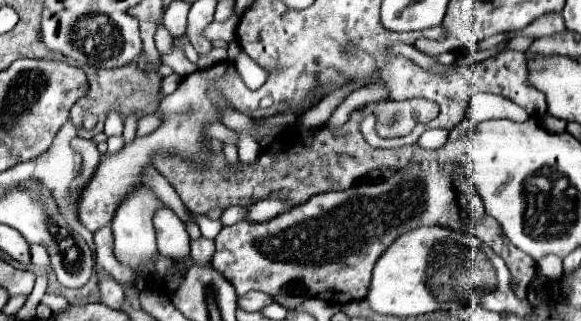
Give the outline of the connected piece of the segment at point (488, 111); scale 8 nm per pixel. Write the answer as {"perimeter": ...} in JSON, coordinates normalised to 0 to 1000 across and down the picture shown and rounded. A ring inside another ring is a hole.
{"perimeter":[[[816,293],[806,330],[806,368],[812,368],[816,380],[847,374],[847,368],[881,368],[898,380],[909,368],[909,355],[902,336],[878,318],[874,305],[847,293]]]}

